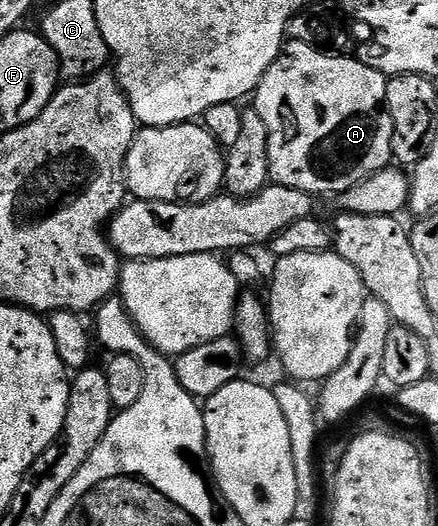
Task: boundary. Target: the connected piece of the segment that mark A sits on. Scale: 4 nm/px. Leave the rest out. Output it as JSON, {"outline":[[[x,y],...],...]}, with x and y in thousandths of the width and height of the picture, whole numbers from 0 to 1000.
{"outline":[[[662,76],[632,108],[628,120],[600,143],[582,171],[582,205],[610,234],[610,295],[614,297],[614,333],[630,350],[646,356],[674,356],[694,367],[731,371],[753,367],[767,371],[811,356],[811,348],[833,344],[847,333],[856,333],[868,321],[890,319],[897,306],[897,236],[893,219],[879,209],[879,156],[884,148],[877,139],[852,131],[831,114],[813,116],[806,105],[772,105],[760,97],[744,97],[701,78]]]}

